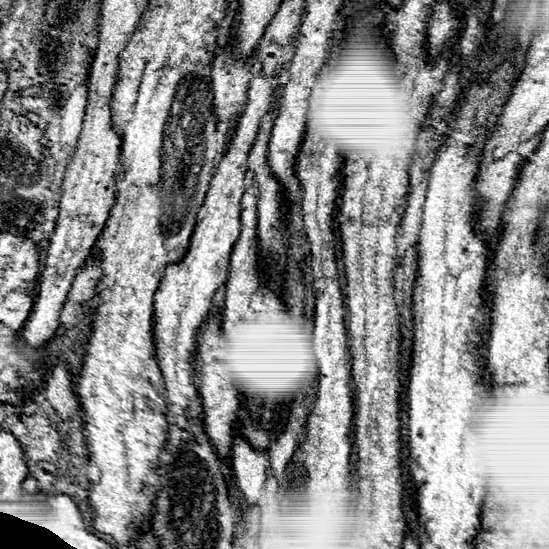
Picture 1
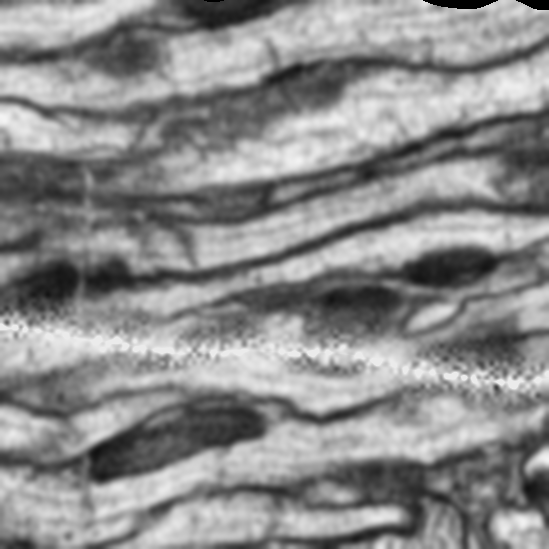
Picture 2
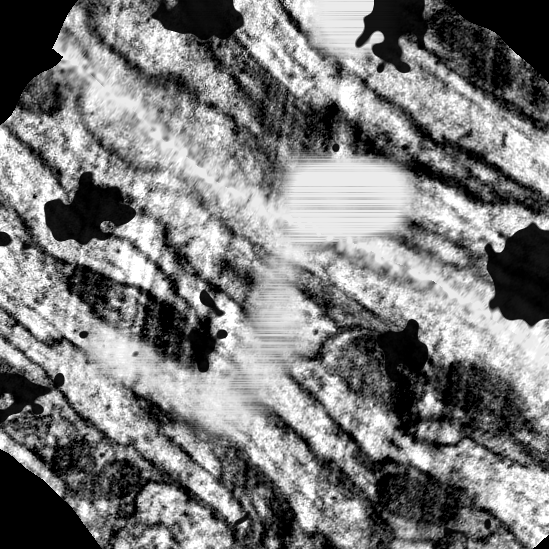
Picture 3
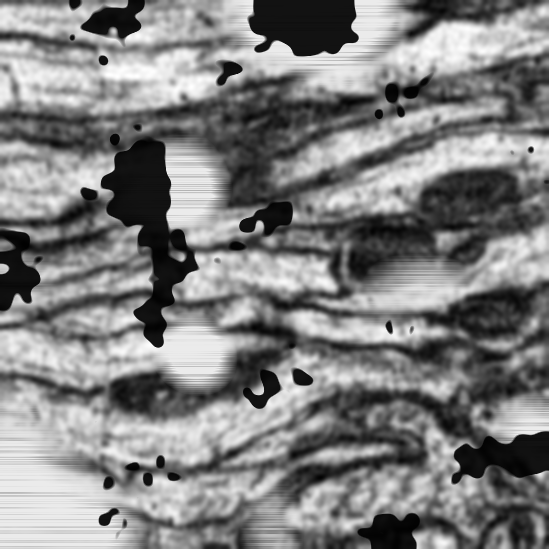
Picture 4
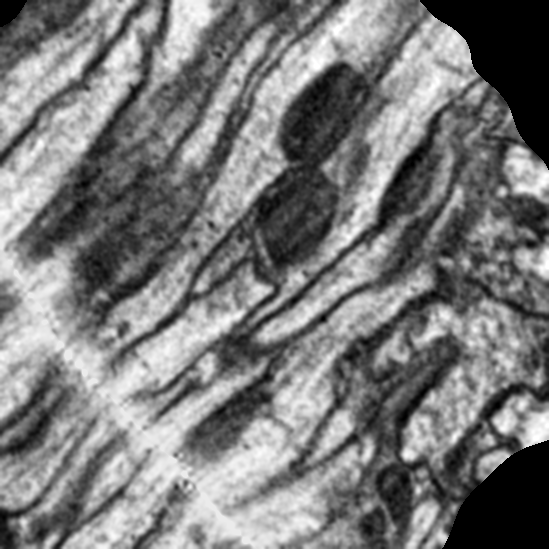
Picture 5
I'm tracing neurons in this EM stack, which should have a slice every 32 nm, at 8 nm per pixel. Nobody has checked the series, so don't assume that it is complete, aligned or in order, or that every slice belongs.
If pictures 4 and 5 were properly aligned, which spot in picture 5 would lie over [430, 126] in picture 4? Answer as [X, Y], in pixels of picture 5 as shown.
[237, 89]

